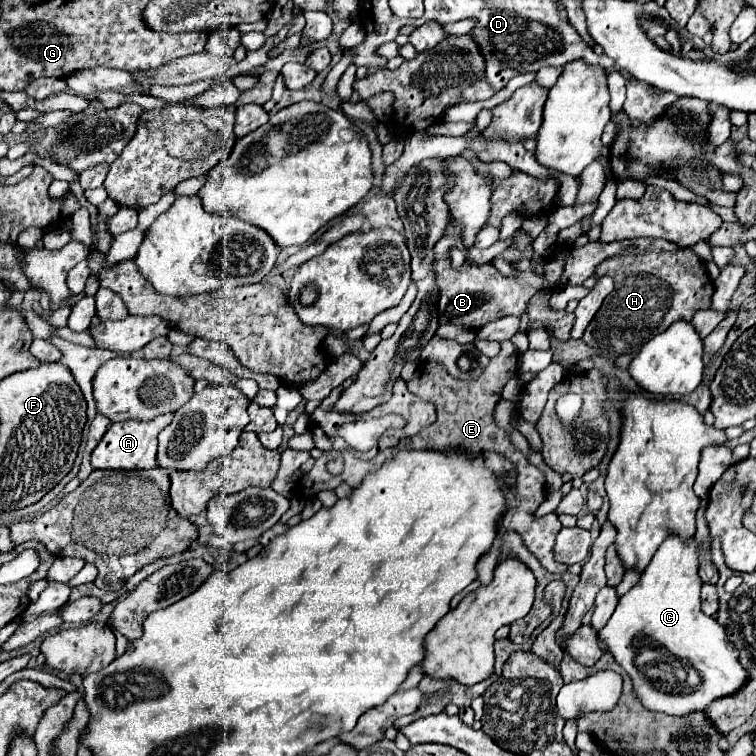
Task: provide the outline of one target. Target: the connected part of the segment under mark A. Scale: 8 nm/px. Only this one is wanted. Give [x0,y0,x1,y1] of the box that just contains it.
[90,415,172,469]

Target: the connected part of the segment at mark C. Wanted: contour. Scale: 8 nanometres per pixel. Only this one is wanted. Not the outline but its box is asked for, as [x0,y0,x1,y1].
[598,535,746,715]

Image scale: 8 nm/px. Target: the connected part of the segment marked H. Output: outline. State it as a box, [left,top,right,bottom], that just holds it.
[582,247,714,369]

